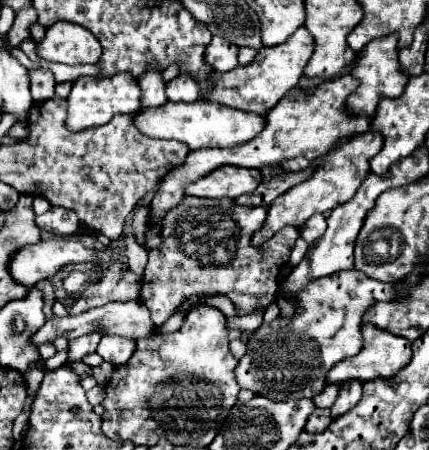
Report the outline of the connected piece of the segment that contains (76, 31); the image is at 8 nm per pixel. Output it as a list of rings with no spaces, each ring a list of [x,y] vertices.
[[[55,22],[37,44],[37,54],[61,64],[97,64],[101,58],[101,46],[89,30],[71,22]]]

